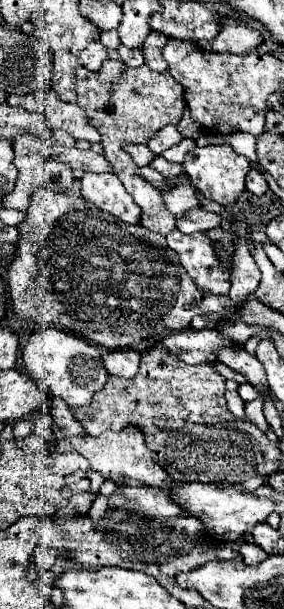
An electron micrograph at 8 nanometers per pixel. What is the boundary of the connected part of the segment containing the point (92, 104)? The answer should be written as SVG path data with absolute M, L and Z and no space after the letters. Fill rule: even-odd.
M106 61L100 71L86 71L84 67L76 69L76 81L82 83L78 89L78 97L86 101L82 107L88 113L88 121L92 127L98 129L102 135L102 145L104 145L104 157L112 163L114 173L130 191L134 201L140 205L144 211L140 217L140 223L160 235L168 235L170 231L176 229L176 221L180 219L178 215L172 215L166 209L166 203L162 199L162 193L156 187L150 187L140 175L138 167L134 161L120 149L122 143L146 143L148 137L158 131L164 125L174 125L180 121L186 101L184 101L184 89L182 85L170 75L170 71L156 73L148 65L130 69L124 67L120 61ZM82 89L82 91L80 91Z

